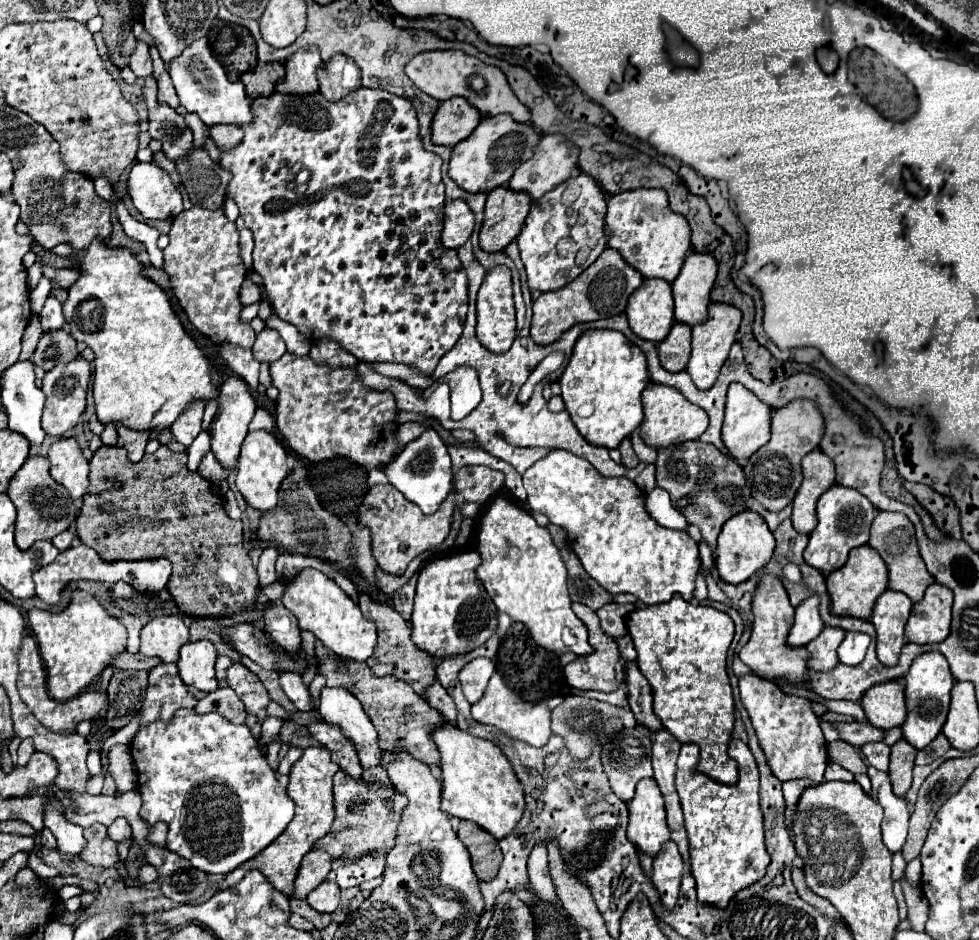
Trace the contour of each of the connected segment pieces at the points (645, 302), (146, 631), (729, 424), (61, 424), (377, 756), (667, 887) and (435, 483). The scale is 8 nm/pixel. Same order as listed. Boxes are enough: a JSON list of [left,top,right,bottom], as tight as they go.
[[625,280,675,342],[141,616,189,662],[721,384,771,460],[41,356,91,436],[319,688,383,768],[651,840,683,910],[385,428,453,514]]

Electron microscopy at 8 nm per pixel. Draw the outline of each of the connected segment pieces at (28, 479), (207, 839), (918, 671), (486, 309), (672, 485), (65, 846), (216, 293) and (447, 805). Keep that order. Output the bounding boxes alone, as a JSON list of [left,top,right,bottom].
[[7,456,79,550],[129,708,295,876],[903,652,955,750],[477,266,515,352],[657,440,749,548],[45,800,85,862],[163,206,255,348],[433,722,525,840]]

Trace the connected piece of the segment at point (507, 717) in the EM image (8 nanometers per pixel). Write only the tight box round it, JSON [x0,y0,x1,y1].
[471,672,551,748]

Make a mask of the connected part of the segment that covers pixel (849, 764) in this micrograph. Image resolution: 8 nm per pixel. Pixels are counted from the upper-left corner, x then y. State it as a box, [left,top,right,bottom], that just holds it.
[827,742,867,774]

